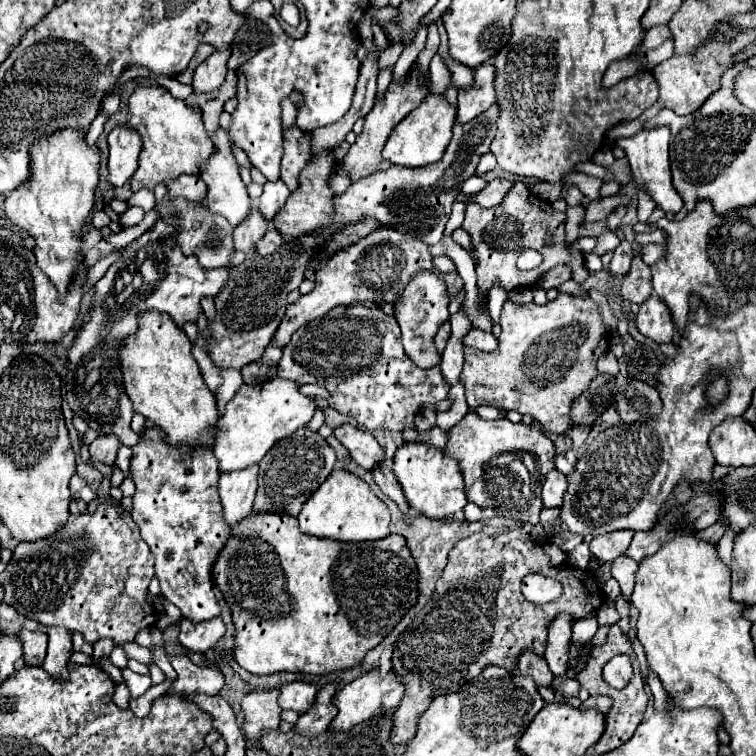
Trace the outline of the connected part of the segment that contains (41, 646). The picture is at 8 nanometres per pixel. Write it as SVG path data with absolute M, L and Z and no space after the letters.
M21 630L19 638L23 642L23 654L25 662L33 666L41 666L45 660L45 648L47 648L47 634L43 632L29 632Z

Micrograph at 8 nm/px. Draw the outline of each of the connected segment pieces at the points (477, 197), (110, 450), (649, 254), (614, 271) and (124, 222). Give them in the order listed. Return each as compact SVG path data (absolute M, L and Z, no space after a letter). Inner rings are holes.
M495 179L480 192L470 195L465 204L476 203L485 208L495 207L501 203L512 185L513 182L510 180Z
M99 434L91 444L89 444L89 452L91 452L91 464L93 462L105 462L105 464L113 464L117 458L117 450L119 450L121 442L117 440L117 436L111 434Z
M647 244L647 246L641 246L641 250L639 250L639 254L645 258L645 264L655 264L661 256L663 256L663 252L665 252L665 248L661 246L661 244Z
M621 242L619 248L613 254L613 260L609 264L609 274L611 276L619 276L619 274L627 274L629 266L631 266L631 258L633 258L633 248L631 242Z
M132 206L120 216L120 224L123 228L136 226L142 221L144 214L140 207Z

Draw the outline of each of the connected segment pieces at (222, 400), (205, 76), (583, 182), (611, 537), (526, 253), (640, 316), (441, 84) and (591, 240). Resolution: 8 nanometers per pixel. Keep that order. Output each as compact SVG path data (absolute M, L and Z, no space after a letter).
M225 370L221 372L223 376L223 384L215 390L215 398L217 398L217 410L219 414L223 414L227 402L237 394L237 390L243 386L243 378L239 370Z
M229 48L227 50L215 50L207 60L203 60L193 74L193 90L195 92L213 92L217 90L227 74L227 60L229 60Z
M571 172L564 176L563 183L577 185L579 190L585 195L588 196L591 200L599 200L600 188L602 186L602 180L591 175L587 175L580 172Z
M633 530L607 532L607 534L601 534L601 536L595 536L589 542L589 548L591 548L593 556L597 556L601 562L611 562L627 550L633 534L635 534Z
M523 249L517 260L517 266L520 270L531 270L539 266L543 257L534 249Z
M649 296L639 306L637 312L637 328L643 336L651 338L653 342L671 342L675 338L675 324L671 312L657 300L657 296Z
M435 54L429 64L429 92L445 96L447 88L449 88L449 72L447 72L445 64L441 62L441 58L437 58L437 54Z
M580 237L574 244L572 244L572 248L586 254L591 253L596 244L597 239L594 237Z

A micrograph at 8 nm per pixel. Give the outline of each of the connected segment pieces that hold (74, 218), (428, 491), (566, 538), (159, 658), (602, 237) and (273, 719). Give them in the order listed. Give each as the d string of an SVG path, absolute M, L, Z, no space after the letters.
M63 128L45 136L33 144L29 150L31 156L31 174L21 188L13 190L5 200L5 212L9 220L35 238L37 246L33 250L37 266L49 276L61 296L67 294L67 288L73 280L73 272L81 268L81 240L75 232L81 232L85 218L89 218L95 188L99 182L99 148L89 146L81 132Z
M405 442L397 448L393 472L403 486L407 502L411 508L429 518L449 518L465 508L465 486L457 460L445 456L441 450L427 442Z
M543 508L543 510L541 510L541 522L539 522L539 524L545 528L549 540L551 540L553 544L557 544L557 546L559 546L563 552L567 552L567 554L569 554L577 544L583 542L583 536L571 534L571 532L567 530L567 526L561 522L561 518L559 518L559 508Z
M154 646L150 650L151 650L154 663L159 668L161 668L161 670L165 674L166 679L175 681L177 678L177 674L169 662L165 649L161 646Z
M599 222L599 224L583 224L581 230L579 230L581 236L597 236L599 238L599 244L595 248L595 254L603 256L605 252L609 250L615 250L617 244L619 244L619 238L615 232L609 232L605 228L605 222Z
M279 688L249 692L241 700L241 708L245 714L243 732L247 738L261 738L265 728L279 728L283 708L277 702Z

